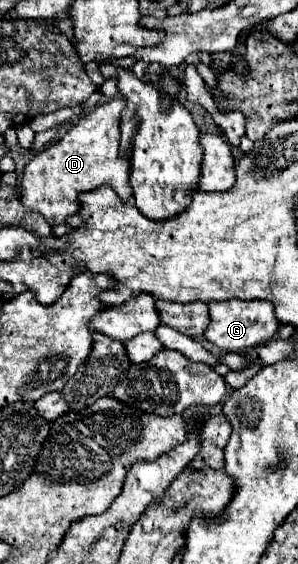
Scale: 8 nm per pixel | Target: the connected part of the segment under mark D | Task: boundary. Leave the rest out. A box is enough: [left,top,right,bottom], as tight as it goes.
[22,99,132,225]

